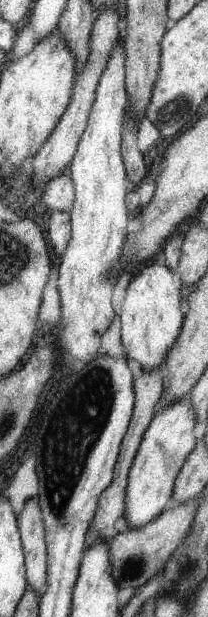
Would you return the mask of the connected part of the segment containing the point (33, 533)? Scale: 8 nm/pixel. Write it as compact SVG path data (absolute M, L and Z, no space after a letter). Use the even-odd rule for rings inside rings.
M36 497L25 502L19 518L28 585L41 597L48 590L48 546L44 513Z

